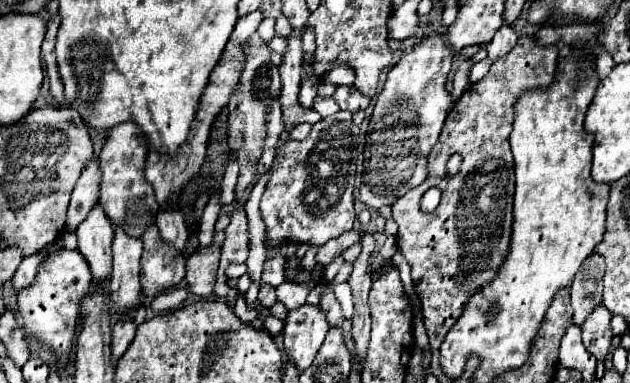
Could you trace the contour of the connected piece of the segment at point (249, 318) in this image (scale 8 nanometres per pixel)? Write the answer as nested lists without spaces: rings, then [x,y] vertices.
[[[238,295],[236,305],[234,305],[234,311],[236,311],[236,315],[238,315],[244,323],[252,323],[252,321],[256,319],[256,311],[246,307],[246,301],[244,301],[244,297],[242,297],[242,295]]]

